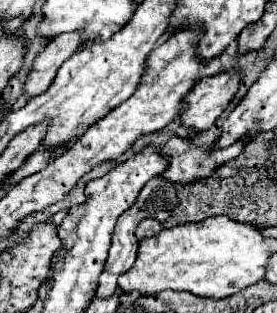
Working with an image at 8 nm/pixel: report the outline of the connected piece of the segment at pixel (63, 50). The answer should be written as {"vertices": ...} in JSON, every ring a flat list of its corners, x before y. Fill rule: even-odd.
{"vertices":[[63,33,47,43,47,47,35,57,31,71,27,73,23,93,31,97,37,97,39,93,45,93,55,79,59,67,63,61,67,61,79,47,81,35,79,33]]}

